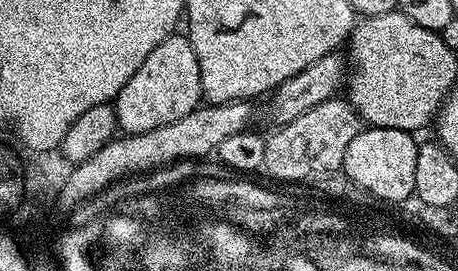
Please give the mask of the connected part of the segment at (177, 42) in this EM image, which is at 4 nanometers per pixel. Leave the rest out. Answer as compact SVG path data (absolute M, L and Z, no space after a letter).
M172 35L145 55L145 63L141 63L129 83L121 87L113 104L120 130L130 135L153 131L153 127L165 127L165 123L189 115L189 111L199 108L202 97L201 67L197 67L197 55L191 41L186 35Z

